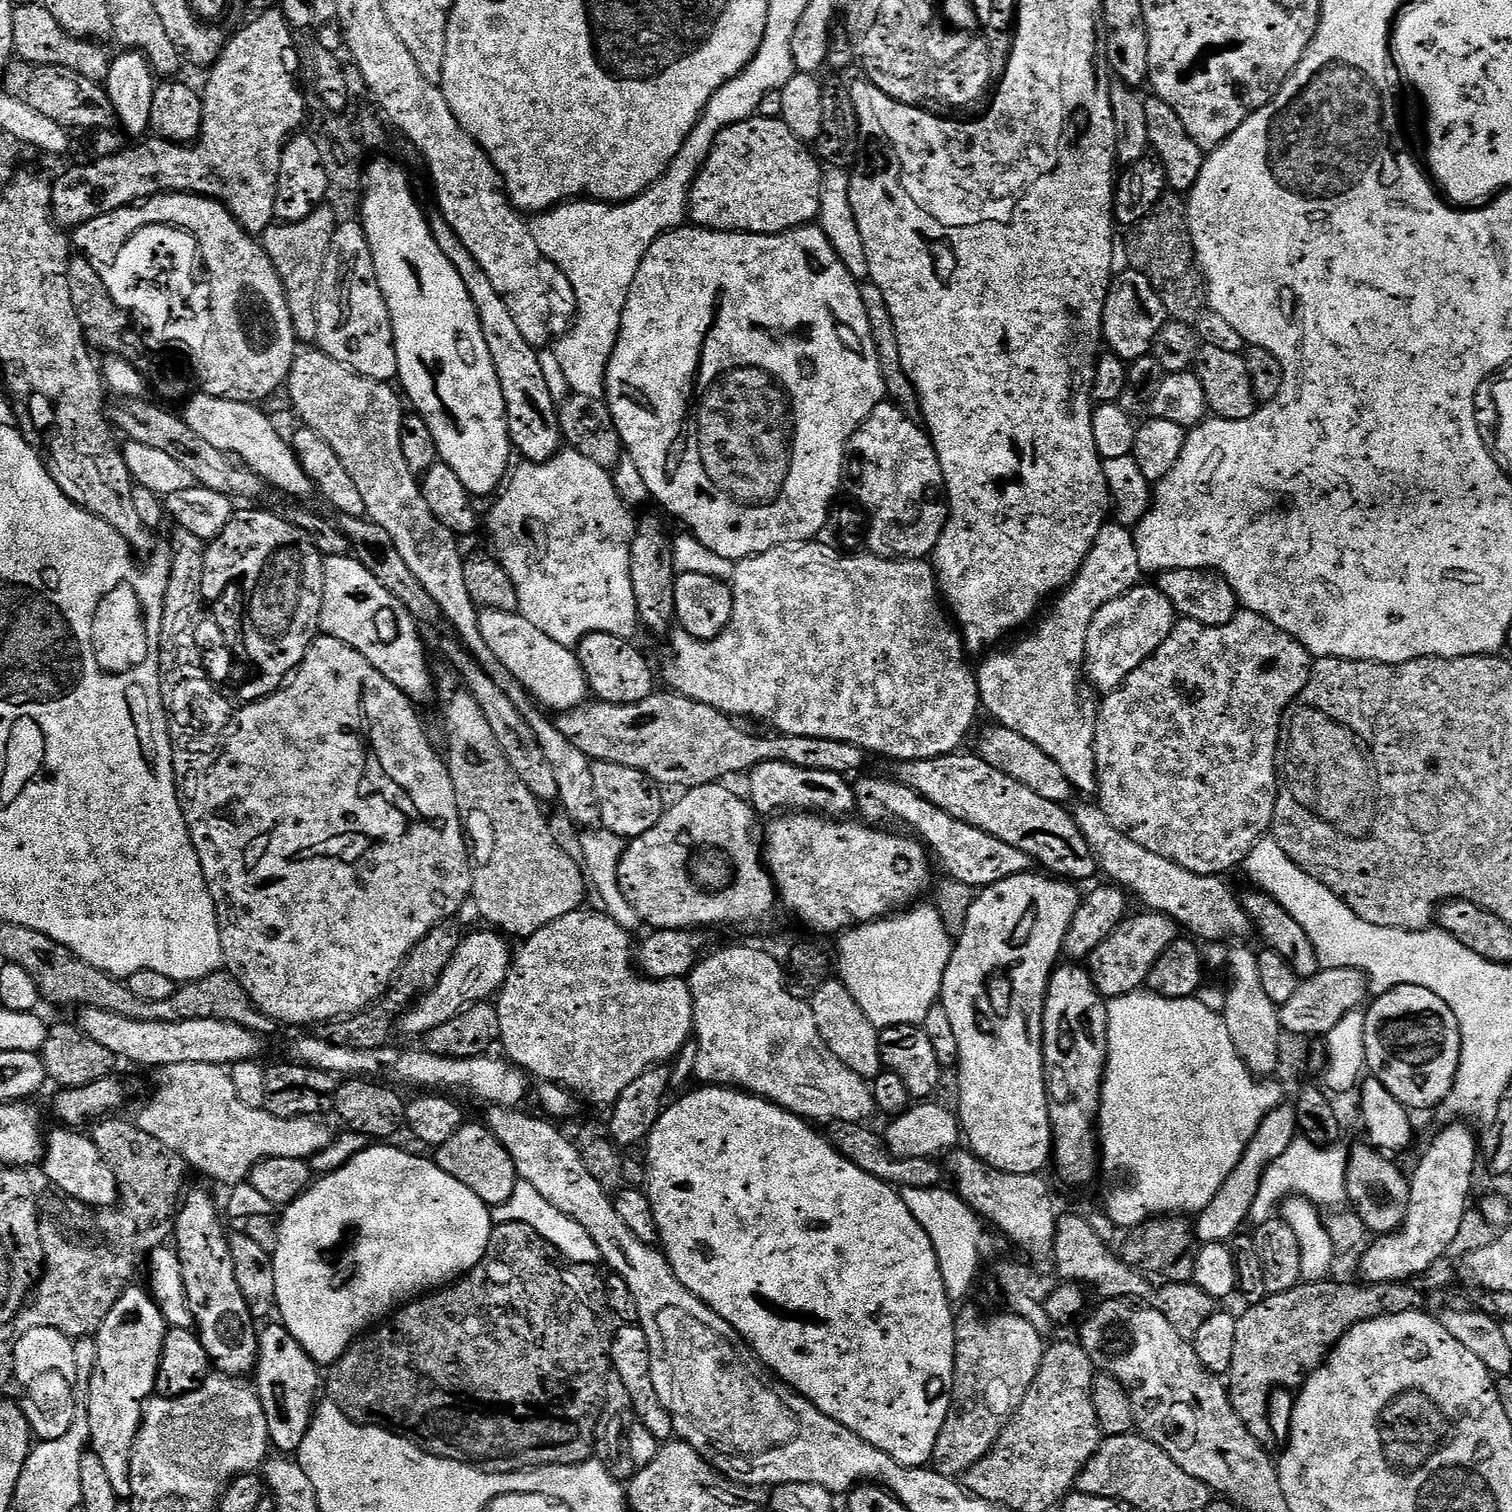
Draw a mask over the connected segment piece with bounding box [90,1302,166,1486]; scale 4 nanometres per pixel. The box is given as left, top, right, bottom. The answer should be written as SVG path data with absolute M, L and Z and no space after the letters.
M155 1303L144 1304L136 1312L136 1317L125 1328L116 1332L116 1337L108 1344L104 1352L104 1369L100 1372L100 1385L94 1388L94 1403L90 1408L93 1421L100 1420L100 1429L96 1436L100 1439L100 1458L106 1464L105 1471L113 1484L120 1486L128 1476L128 1463L132 1460L132 1451L136 1448L136 1439L140 1436L140 1423L144 1420L144 1403L152 1396L156 1388L156 1379L162 1376L162 1361L166 1356L166 1321Z

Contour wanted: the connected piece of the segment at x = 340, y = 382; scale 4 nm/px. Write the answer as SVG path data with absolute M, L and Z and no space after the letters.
M316 350L305 356L304 353L297 355L286 392L292 395L297 410L304 415L308 423L305 425L336 451L340 461L348 467L349 474L356 479L364 496L367 519L382 526L382 530L394 538L394 546L398 546L406 566L410 566L426 592L438 602L441 615L453 624L464 647L476 656L534 728L542 748L546 750L546 758L550 758L556 771L563 807L578 825L594 826L594 818L602 818L602 815L599 803L593 808L586 806L590 802L590 775L586 776L586 766L593 766L593 761L582 758L582 750L559 732L555 719L532 699L518 678L512 676L510 669L496 659L494 650L483 637L480 625L482 612L470 594L466 556L460 553L461 541L456 533L442 526L426 502L417 473L408 464L408 454L404 451L406 411L400 405L401 393L396 393L392 387L391 383L362 376L342 362L325 356L323 351Z

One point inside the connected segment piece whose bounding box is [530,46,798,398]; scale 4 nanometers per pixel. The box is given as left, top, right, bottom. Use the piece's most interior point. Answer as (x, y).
(600, 246)

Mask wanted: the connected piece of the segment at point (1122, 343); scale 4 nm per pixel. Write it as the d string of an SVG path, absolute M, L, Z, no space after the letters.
M1128 270L1121 280L1119 277L1113 283L1104 307L1104 338L1107 347L1112 347L1109 349L1125 362L1139 362L1155 349L1156 340L1159 339L1160 332L1163 331L1169 320L1166 306L1162 302L1159 292L1156 291L1156 287L1150 282L1150 278L1146 278L1141 272Z

